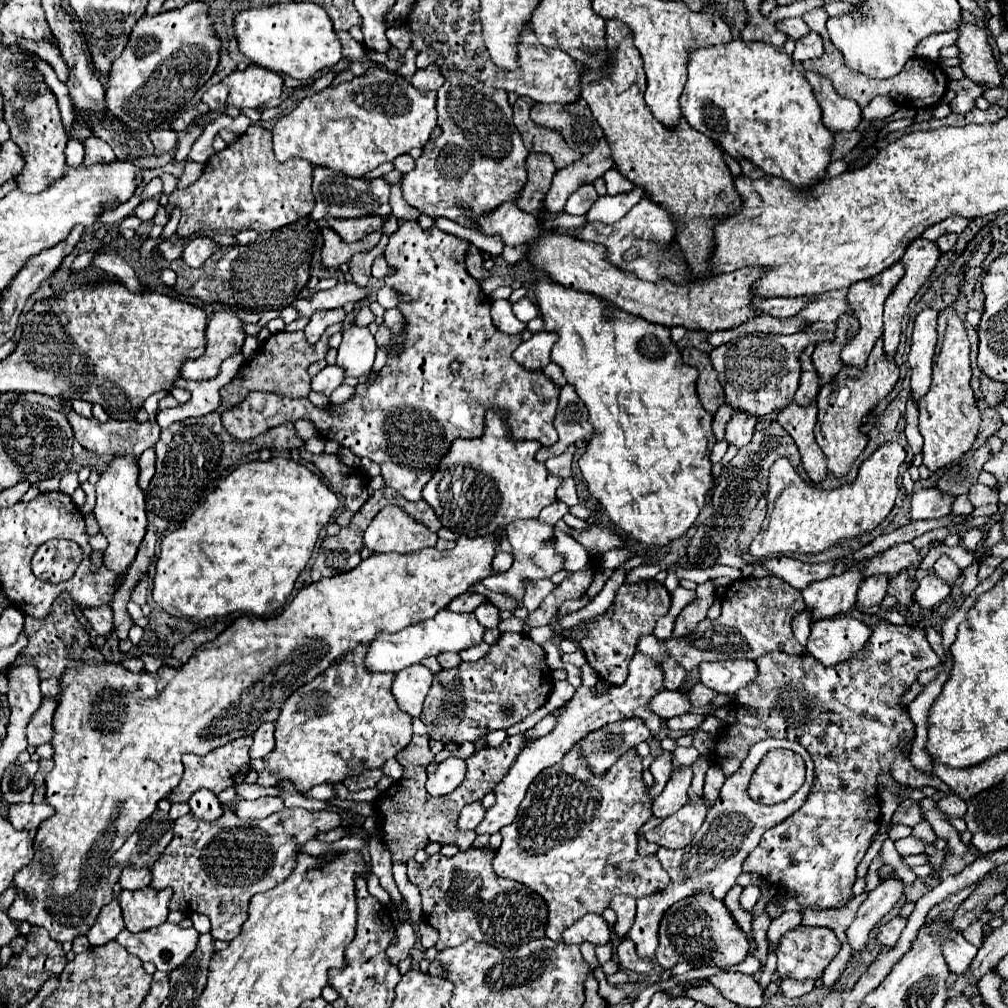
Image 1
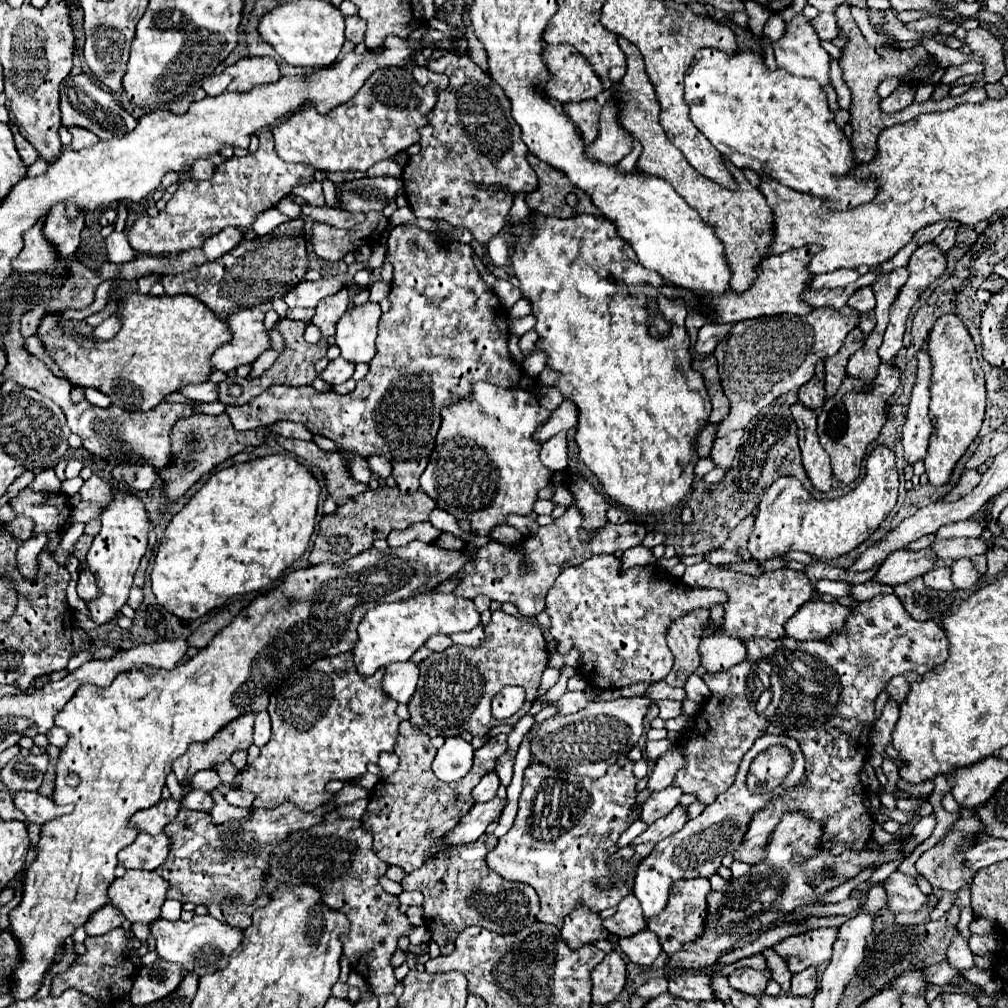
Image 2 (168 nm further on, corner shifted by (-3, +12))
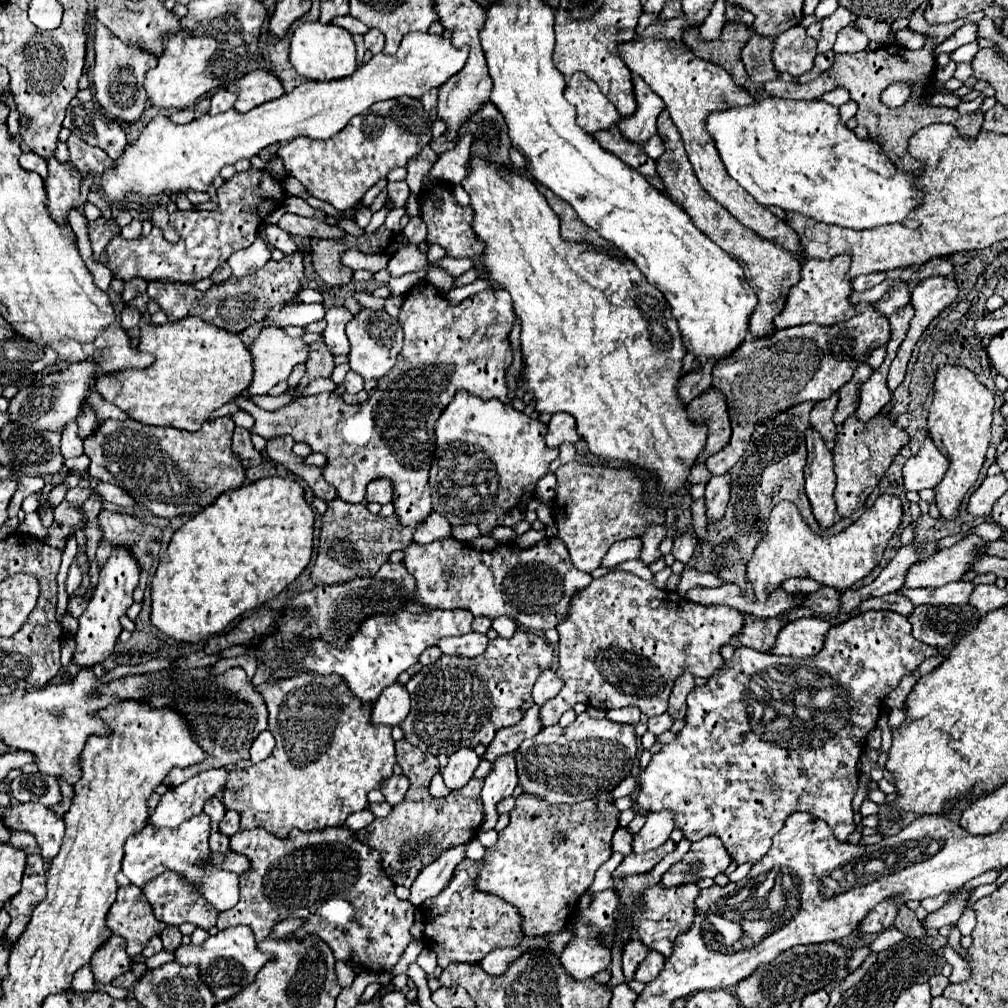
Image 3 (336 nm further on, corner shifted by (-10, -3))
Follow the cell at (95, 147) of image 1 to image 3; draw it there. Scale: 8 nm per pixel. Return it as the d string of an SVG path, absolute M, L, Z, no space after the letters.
M71 134L69 140L67 140L67 146L69 146L69 154L71 154L71 164L85 176L89 170L97 170L99 174L103 174L107 168L113 166L111 158L95 148L95 146L89 146L87 142L83 142L79 136Z

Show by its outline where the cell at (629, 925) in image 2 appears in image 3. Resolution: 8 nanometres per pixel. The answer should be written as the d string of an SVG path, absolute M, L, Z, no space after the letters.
M633 938L625 946L625 950L623 950L623 976L625 976L625 982L633 980L633 974L637 970L637 966L645 960L647 952L649 952L647 946L641 940L637 940L637 938Z

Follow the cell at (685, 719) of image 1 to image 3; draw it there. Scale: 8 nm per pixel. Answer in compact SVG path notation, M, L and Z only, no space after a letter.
M661 714L661 716L653 716L653 718L649 718L649 722L647 722L647 730L653 732L653 734L657 736L657 734L667 732L667 730L671 728L671 724L673 724L673 720L671 720L667 714Z

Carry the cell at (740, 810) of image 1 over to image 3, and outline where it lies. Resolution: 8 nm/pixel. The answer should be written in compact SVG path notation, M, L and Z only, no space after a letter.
M707 836L691 844L691 850L683 856L683 860L663 874L661 884L667 888L679 884L695 884L701 878L715 878L717 874L725 872L729 864L731 856L723 842L717 836Z

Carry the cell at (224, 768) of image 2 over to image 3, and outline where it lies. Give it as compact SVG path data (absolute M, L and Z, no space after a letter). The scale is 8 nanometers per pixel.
M219 768L219 770L207 770L175 788L169 788L169 792L161 796L159 806L151 814L151 822L157 828L177 828L183 820L201 814L205 800L219 794L225 782L227 772Z

